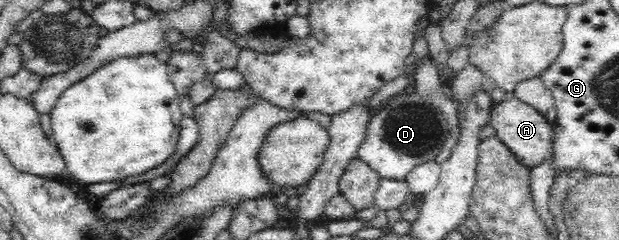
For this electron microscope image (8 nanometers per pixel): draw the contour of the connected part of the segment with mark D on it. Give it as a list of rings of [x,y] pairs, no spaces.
[[[421,90],[399,92],[382,102],[380,107],[372,111],[367,135],[356,151],[356,157],[366,163],[380,179],[404,181],[406,175],[419,164],[435,161],[439,157],[446,140],[450,135],[449,121],[443,116],[441,104],[437,104],[431,96],[423,94]]]

